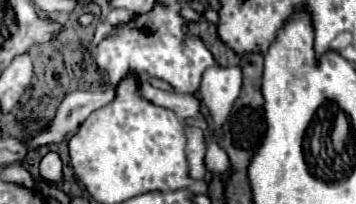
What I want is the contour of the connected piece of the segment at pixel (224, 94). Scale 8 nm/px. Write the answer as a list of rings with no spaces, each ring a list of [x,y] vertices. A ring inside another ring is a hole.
[[[242,65],[206,69],[202,75],[200,97],[212,115],[212,129],[222,135],[222,125],[230,117],[232,105],[242,89]]]

